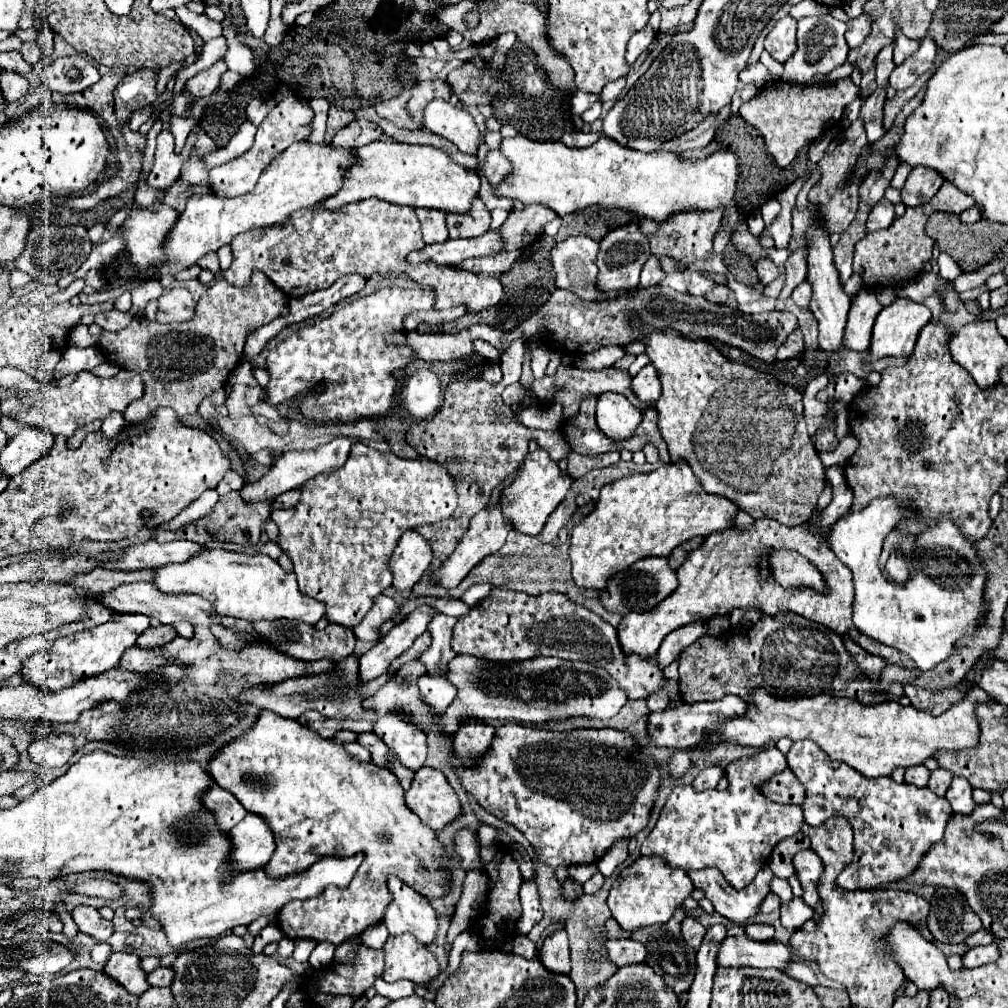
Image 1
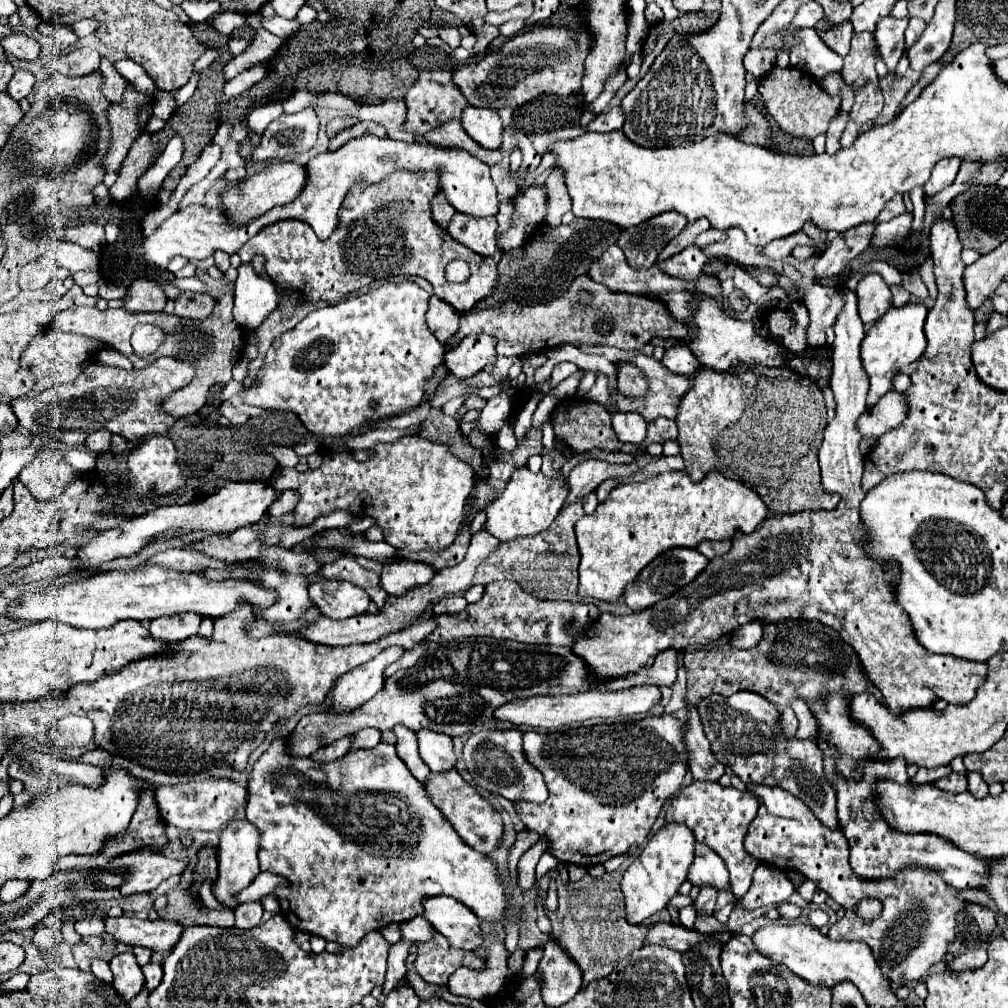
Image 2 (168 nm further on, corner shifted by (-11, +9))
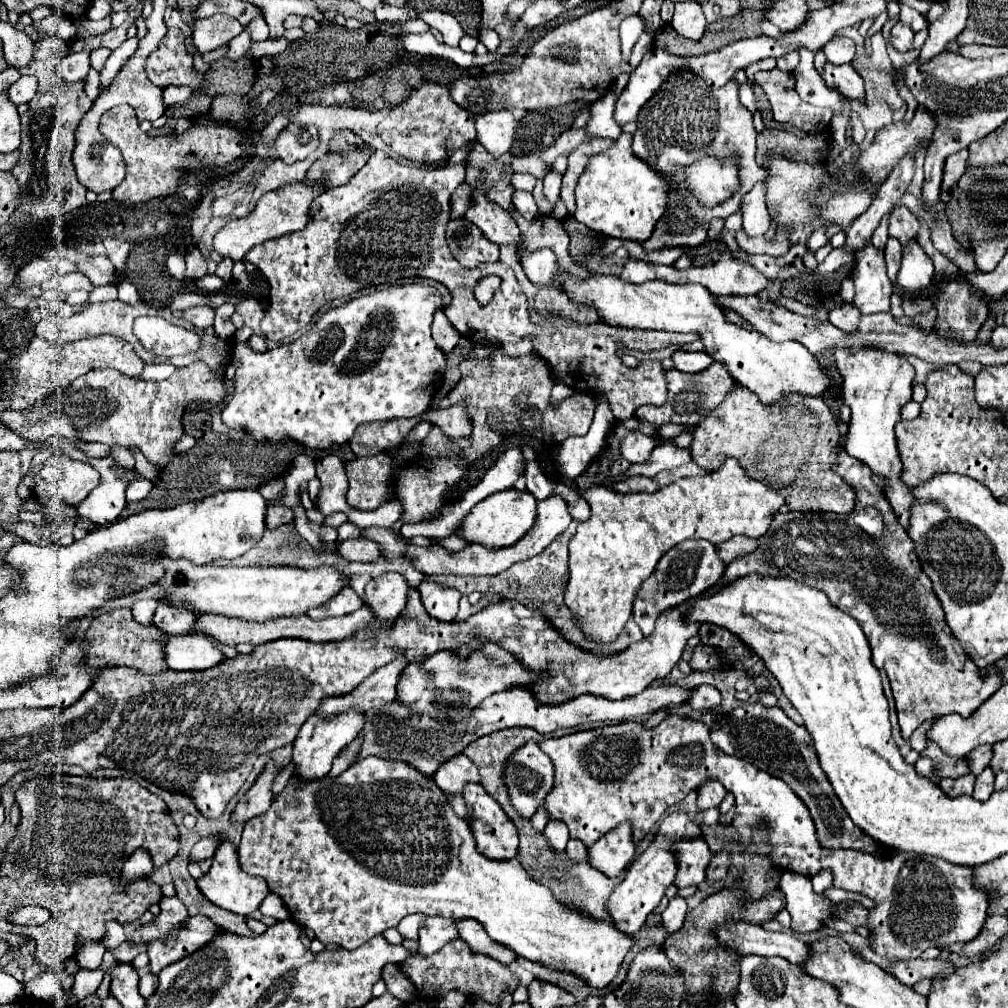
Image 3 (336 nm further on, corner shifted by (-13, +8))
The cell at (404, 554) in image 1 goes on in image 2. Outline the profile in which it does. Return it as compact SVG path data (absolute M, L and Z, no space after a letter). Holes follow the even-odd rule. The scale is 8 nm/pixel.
M397 561L383 565L379 585L387 595L405 595L409 587L425 585L429 579L433 579L433 571L427 565L417 561Z

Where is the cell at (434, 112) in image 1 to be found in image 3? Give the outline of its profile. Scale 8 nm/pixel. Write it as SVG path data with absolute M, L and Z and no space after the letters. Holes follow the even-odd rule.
M509 110L487 112L475 118L475 128L477 128L477 140L487 148L487 152L499 158L507 154L513 144L517 120L511 116Z

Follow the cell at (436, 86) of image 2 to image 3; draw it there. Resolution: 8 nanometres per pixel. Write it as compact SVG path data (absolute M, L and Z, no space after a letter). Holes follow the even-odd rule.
M425 82L405 102L391 110L377 126L377 132L397 154L417 162L435 164L447 160L447 156L473 138L473 124L475 116L451 100L447 86Z

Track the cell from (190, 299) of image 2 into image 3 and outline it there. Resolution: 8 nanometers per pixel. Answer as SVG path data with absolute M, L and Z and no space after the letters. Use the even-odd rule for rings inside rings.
M193 306L183 312L183 320L193 324L195 328L213 326L213 318L215 318L215 310L211 306Z

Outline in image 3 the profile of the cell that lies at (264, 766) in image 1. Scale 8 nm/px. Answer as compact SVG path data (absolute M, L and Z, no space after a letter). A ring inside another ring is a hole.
M367 756L365 760L355 762L341 776L337 776L337 778L323 776L319 780L309 782L301 790L299 790L299 794L285 794L285 796L279 794L267 812L255 816L253 820L247 820L237 852L239 852L239 862L243 864L243 870L247 874L253 874L253 876L263 876L269 884L269 892L277 894L285 902L291 918L295 922L299 922L301 928L311 928L323 944L341 944L345 950L355 950L355 948L363 946L367 940L371 940L373 936L383 934L387 928L395 928L399 924L399 920L409 916L409 914L443 916L443 918L451 918L451 920L473 918L485 926L487 934L493 940L497 940L499 944L505 944L507 948L515 950L519 956L523 956L527 960L541 962L547 968L567 970L567 972L573 972L577 976L583 976L583 980L587 980L587 984L591 984L595 988L603 988L615 978L615 974L617 974L617 970L619 970L619 966L621 966L621 962L623 962L623 958L631 946L631 940L627 936L623 936L621 932L617 932L607 922L581 916L579 912L569 910L567 906L559 904L555 900L555 896L551 894L551 890L537 884L535 880L531 880L517 860L491 860L491 858L479 854L475 850L475 840L471 840L469 824L453 812L453 808L445 800L443 790L439 790L435 782L427 780L411 764L405 764L401 760L381 758L381 756Z

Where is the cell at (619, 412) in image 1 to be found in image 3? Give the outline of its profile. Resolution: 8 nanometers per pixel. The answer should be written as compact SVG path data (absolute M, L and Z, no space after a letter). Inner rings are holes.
M631 432L627 434L623 440L621 440L621 456L625 460L629 460L631 464L637 464L637 462L643 462L647 460L651 448L655 448L655 438L653 436L647 436L647 434L641 434L641 432Z

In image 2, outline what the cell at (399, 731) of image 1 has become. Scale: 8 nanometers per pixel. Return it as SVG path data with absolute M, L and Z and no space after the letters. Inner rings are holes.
M423 729L417 731L417 739L419 739L421 759L433 773L445 773L455 767L457 757L453 753L453 741L449 735Z

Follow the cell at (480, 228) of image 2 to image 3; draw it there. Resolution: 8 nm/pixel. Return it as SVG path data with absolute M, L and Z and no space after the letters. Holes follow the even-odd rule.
M465 218L447 224L447 244L455 260L465 268L475 268L481 262L497 262L499 246L483 236L475 224Z

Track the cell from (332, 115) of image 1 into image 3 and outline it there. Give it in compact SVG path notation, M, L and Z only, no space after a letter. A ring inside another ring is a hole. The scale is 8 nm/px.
M339 130L329 142L331 152L349 152L353 146L361 144L361 138L353 130Z

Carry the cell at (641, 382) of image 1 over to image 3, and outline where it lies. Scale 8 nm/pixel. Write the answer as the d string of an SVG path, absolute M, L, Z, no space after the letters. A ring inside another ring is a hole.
M675 350L671 356L673 364L677 370L681 372L703 372L705 368L711 366L711 356L707 356L707 352L687 352L687 350Z

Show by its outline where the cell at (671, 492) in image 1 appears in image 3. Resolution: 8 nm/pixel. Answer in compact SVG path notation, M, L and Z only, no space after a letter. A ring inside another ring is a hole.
M727 460L719 470L697 478L679 478L653 494L619 494L607 486L593 486L583 492L591 506L589 520L577 526L569 544L569 584L565 592L567 606L581 620L581 628L595 642L613 642L631 616L633 600L641 584L651 576L665 552L683 540L709 540L721 544L735 534L759 538L767 532L773 514L785 504L783 496L745 474L737 460Z

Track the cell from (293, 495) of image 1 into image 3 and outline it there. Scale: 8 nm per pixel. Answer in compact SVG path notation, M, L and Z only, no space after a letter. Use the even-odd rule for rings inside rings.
M269 504L267 506L267 518L265 518L267 528L279 528L283 524L293 522L293 518L295 518L295 514L287 506L281 506L281 504Z

